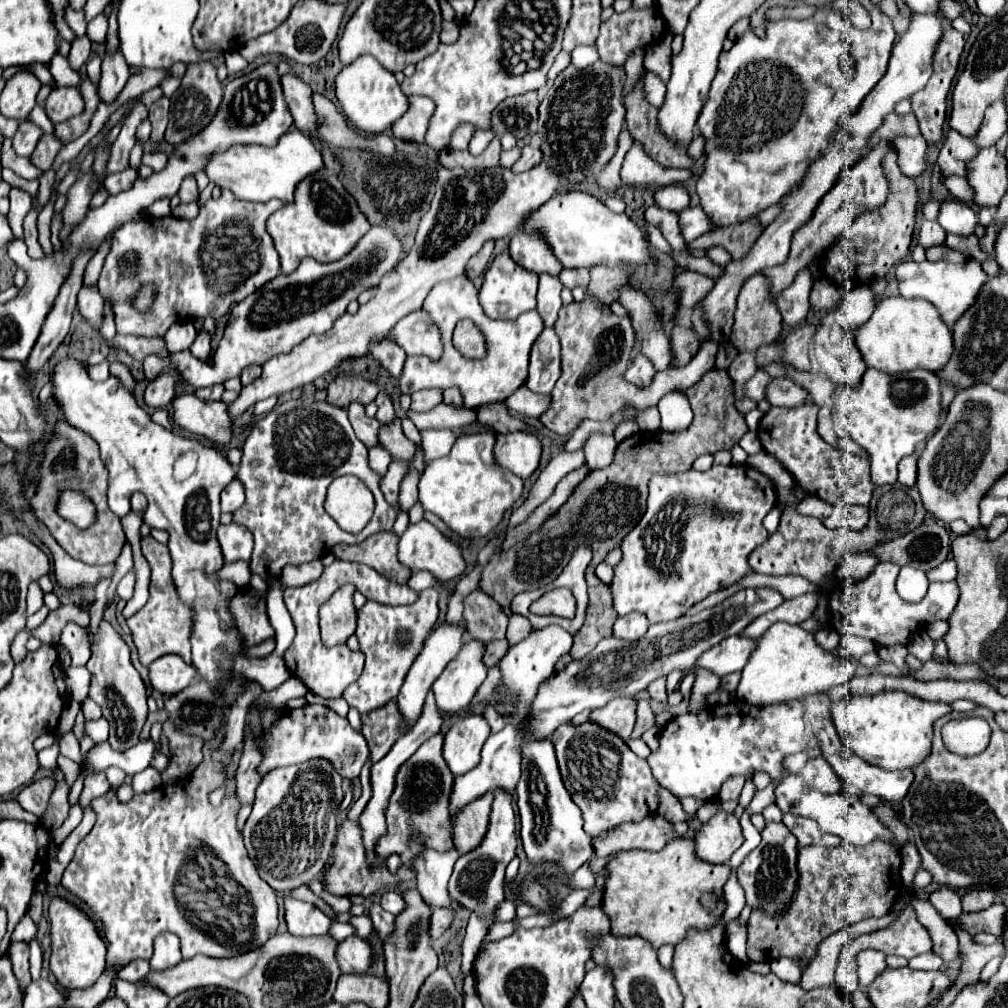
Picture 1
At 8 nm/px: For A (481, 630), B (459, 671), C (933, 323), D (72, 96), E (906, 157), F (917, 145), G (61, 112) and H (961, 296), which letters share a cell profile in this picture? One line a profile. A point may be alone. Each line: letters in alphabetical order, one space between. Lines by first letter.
A
B
C
D G
E F
H

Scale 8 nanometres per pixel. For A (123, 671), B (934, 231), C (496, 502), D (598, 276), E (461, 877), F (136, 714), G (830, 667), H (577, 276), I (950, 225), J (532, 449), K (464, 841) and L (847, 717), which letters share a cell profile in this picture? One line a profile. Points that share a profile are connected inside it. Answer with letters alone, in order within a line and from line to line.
A F
B
C
D
E
G
H
I
J
K
L

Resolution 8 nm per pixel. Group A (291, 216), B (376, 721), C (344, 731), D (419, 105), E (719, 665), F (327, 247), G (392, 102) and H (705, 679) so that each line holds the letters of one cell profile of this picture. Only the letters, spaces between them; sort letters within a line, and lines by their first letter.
A F
B
C
D
E
G
H

